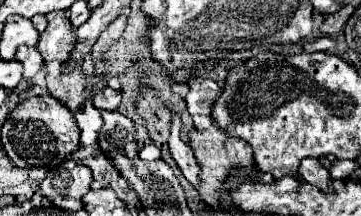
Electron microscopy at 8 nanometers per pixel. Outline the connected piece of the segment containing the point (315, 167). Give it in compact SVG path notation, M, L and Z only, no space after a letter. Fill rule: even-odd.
M304 158L304 160L300 162L300 170L298 170L298 172L300 172L300 176L302 176L308 184L320 188L320 190L326 192L326 194L334 194L332 176L330 176L330 172L320 164L320 160L316 160L316 158Z

